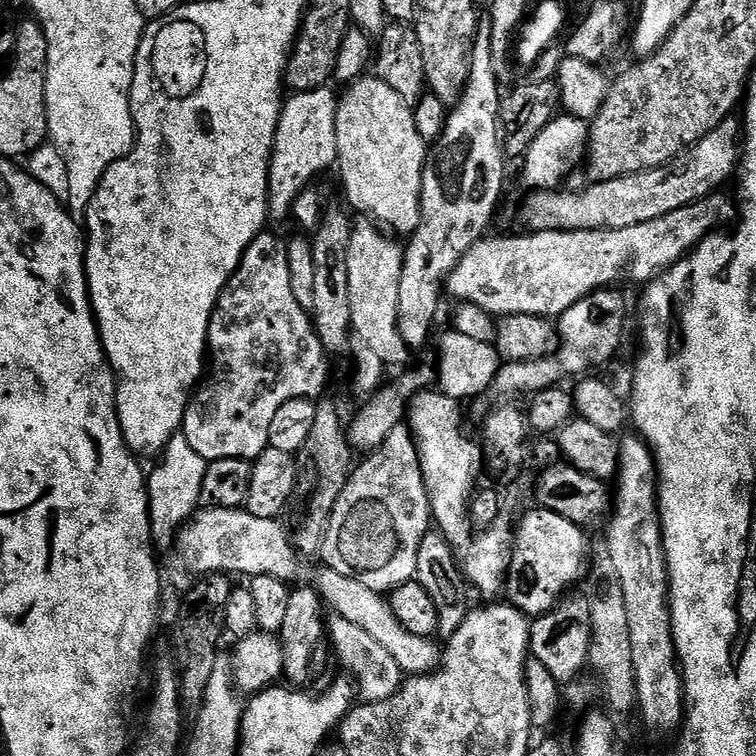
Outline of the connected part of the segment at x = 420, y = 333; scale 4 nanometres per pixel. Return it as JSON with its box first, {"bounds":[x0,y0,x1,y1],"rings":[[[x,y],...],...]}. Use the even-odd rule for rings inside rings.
{"bounds":[396,30,506,349],"rings":[[[488,30],[477,31],[472,42],[472,54],[468,57],[468,80],[460,91],[460,99],[451,105],[444,128],[430,144],[424,157],[422,188],[420,190],[420,224],[412,233],[404,248],[402,278],[398,282],[398,306],[396,326],[404,340],[405,349],[420,348],[432,332],[436,311],[440,308],[442,281],[452,272],[454,266],[489,231],[488,223],[496,212],[496,203],[504,192],[504,163],[506,157],[501,148],[501,136],[497,128],[502,91],[496,85],[498,66],[492,61],[491,34]]]}

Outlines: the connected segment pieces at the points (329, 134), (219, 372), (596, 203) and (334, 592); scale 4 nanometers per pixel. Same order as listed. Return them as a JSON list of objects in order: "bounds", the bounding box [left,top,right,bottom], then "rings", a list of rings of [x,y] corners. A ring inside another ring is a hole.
[{"bounds":[268,86,338,221],"rings":[[[325,86],[293,93],[281,107],[268,164],[268,215],[271,221],[286,220],[291,215],[292,204],[311,185],[314,176],[336,164],[338,98],[330,89]]]},{"bounds":[182,230,328,462],"rings":[[[265,230],[256,235],[240,259],[240,267],[228,279],[228,285],[216,303],[208,327],[210,363],[202,383],[195,389],[184,411],[182,434],[186,442],[205,462],[222,458],[255,461],[267,450],[270,422],[274,414],[291,400],[307,400],[325,395],[324,383],[328,380],[328,361],[322,342],[312,325],[311,315],[298,304],[290,290],[288,246],[282,239]]]},{"bounds":[522,116,741,232],"rings":[[[731,116],[691,148],[685,149],[660,167],[619,176],[602,183],[594,182],[587,185],[584,192],[570,192],[566,189],[533,191],[522,208],[522,220],[527,225],[526,228],[534,232],[560,229],[618,230],[653,221],[654,218],[694,204],[717,191],[717,187],[737,169],[741,136],[741,123]]]},{"bounds":[314,567,440,675],"rings":[[[321,567],[320,580],[315,581],[314,587],[321,597],[321,601],[335,615],[348,620],[358,628],[366,631],[383,649],[387,650],[403,673],[407,675],[424,675],[427,672],[435,671],[439,660],[440,652],[432,644],[429,637],[424,637],[408,631],[402,625],[391,609],[389,601],[380,592],[370,590],[368,586],[362,585],[357,579],[348,578],[338,574],[333,568]]]}]

